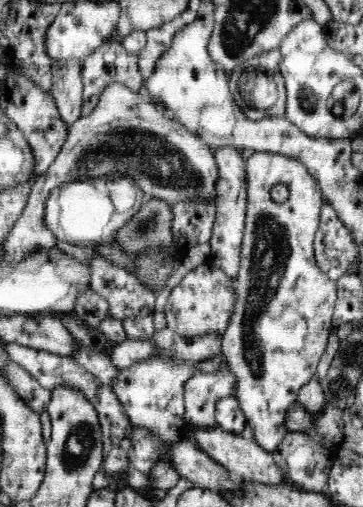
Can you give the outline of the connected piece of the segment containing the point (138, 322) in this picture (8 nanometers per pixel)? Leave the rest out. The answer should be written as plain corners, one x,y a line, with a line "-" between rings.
96,259
90,266
94,271
91,276
91,290
105,301
112,316
122,320
125,336
130,340
151,339
155,332
156,294
145,291
133,275
124,268
113,267
109,261

